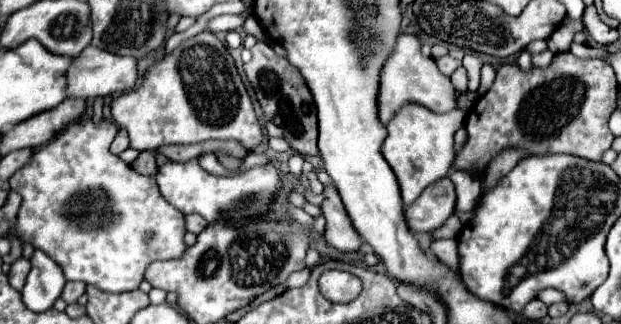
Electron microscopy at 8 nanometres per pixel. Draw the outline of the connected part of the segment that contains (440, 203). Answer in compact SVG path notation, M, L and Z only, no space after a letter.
M448 177L426 187L416 203L406 207L406 219L414 233L434 231L444 225L444 221L454 213L456 191Z

